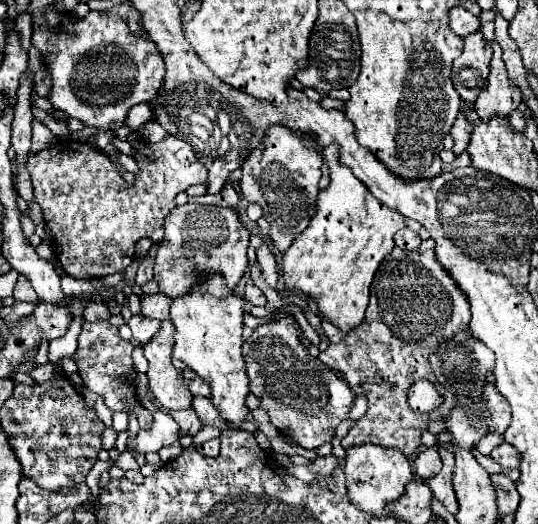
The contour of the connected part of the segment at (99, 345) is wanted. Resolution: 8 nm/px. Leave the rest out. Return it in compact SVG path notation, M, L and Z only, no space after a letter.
M98 319L92 323L84 323L82 333L78 337L78 351L74 355L74 361L78 363L78 375L82 377L84 387L102 395L112 411L126 411L128 415L134 413L138 421L152 421L152 413L140 407L136 401L136 389L134 389L136 371L132 363L132 351L134 345L118 335L118 327Z

